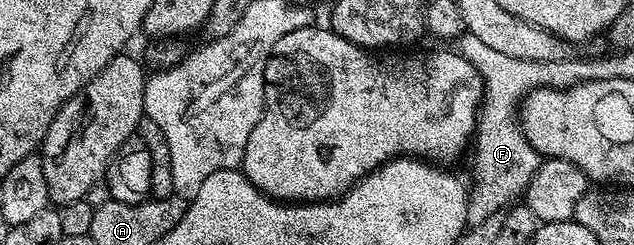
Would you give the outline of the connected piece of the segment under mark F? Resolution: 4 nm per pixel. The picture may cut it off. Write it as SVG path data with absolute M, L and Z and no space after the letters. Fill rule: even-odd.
M464 32L463 36L458 38L457 52L465 59L469 59L469 63L473 63L473 67L477 67L477 71L483 77L483 104L477 118L477 132L473 138L475 173L479 176L479 182L473 185L473 192L470 194L467 207L467 224L473 226L483 223L494 213L506 210L516 199L522 198L527 192L528 183L533 179L535 172L539 170L541 164L539 153L525 139L525 135L519 127L517 114L523 98L533 89L544 87L566 89L569 85L576 85L578 81L581 81L583 69L581 69L581 59L561 61L513 59L513 55L505 55L502 51L488 47L482 39L477 39L477 35L469 32Z

